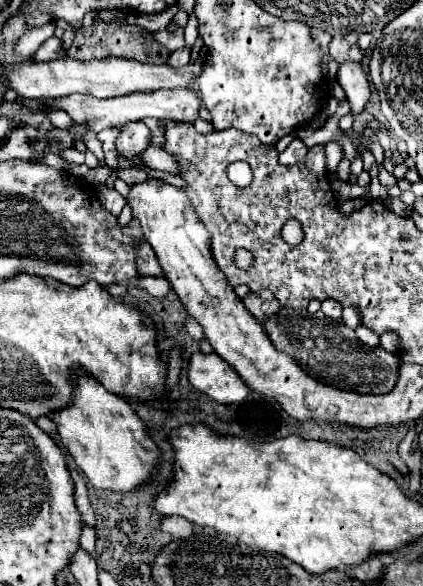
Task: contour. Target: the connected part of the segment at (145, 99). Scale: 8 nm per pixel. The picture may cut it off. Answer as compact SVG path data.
M174 88L174 92L170 90L158 90L158 92L134 92L134 96L118 96L118 98L108 98L108 100L98 100L94 96L66 96L66 98L58 98L58 100L48 100L46 102L48 108L62 108L74 122L80 124L88 124L90 132L84 137L85 144L92 153L98 158L99 166L104 166L104 153L101 143L97 139L97 134L104 128L112 128L112 126L122 126L134 120L144 120L144 118L164 118L164 120L174 120L174 122L194 122L198 118L198 110L200 110L200 100L194 92L186 90L186 88Z

